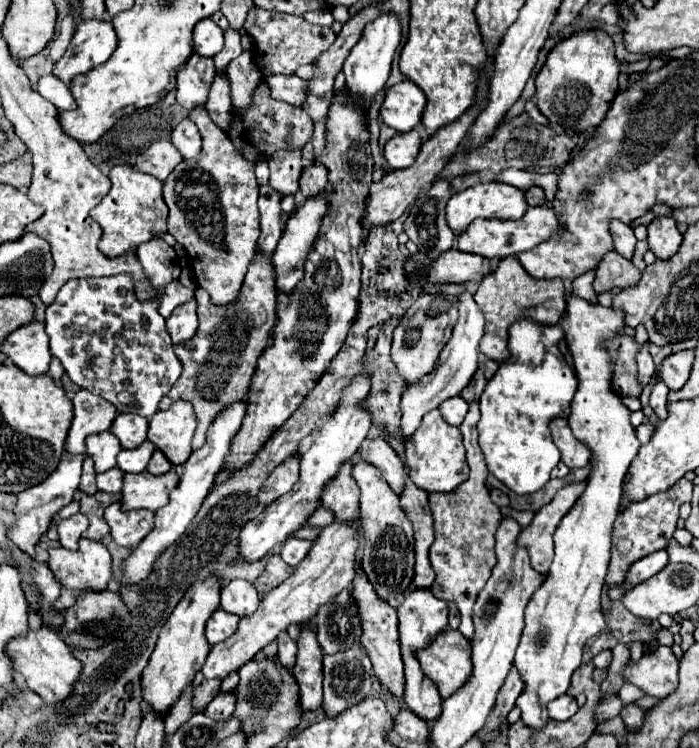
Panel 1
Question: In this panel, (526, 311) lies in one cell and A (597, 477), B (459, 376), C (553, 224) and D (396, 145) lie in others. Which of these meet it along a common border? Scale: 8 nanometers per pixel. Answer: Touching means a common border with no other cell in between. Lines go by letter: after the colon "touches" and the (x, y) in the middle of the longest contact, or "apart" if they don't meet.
A: touches (565, 308)
B: touches (484, 325)
C: touches (508, 256)
D: apart

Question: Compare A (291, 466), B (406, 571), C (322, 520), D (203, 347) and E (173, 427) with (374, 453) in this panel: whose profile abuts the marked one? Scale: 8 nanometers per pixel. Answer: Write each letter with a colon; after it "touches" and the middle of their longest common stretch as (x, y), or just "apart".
A: apart
B: touches (382, 475)
C: apart
D: apart
E: apart

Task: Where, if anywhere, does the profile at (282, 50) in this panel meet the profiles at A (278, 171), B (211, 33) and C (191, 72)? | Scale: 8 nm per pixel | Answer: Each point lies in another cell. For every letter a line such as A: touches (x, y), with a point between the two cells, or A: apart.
A: apart
B: apart
C: apart

